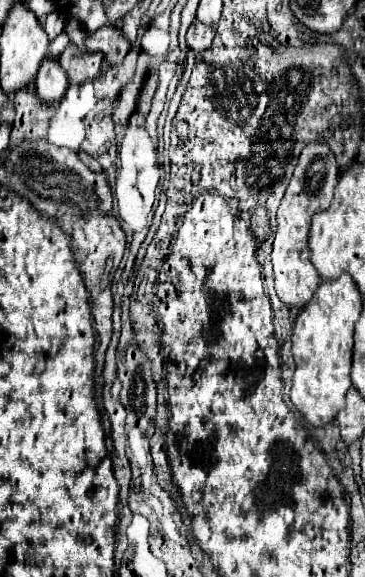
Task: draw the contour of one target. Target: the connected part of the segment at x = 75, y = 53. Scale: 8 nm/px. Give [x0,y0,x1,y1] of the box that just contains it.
[58,45,104,85]

